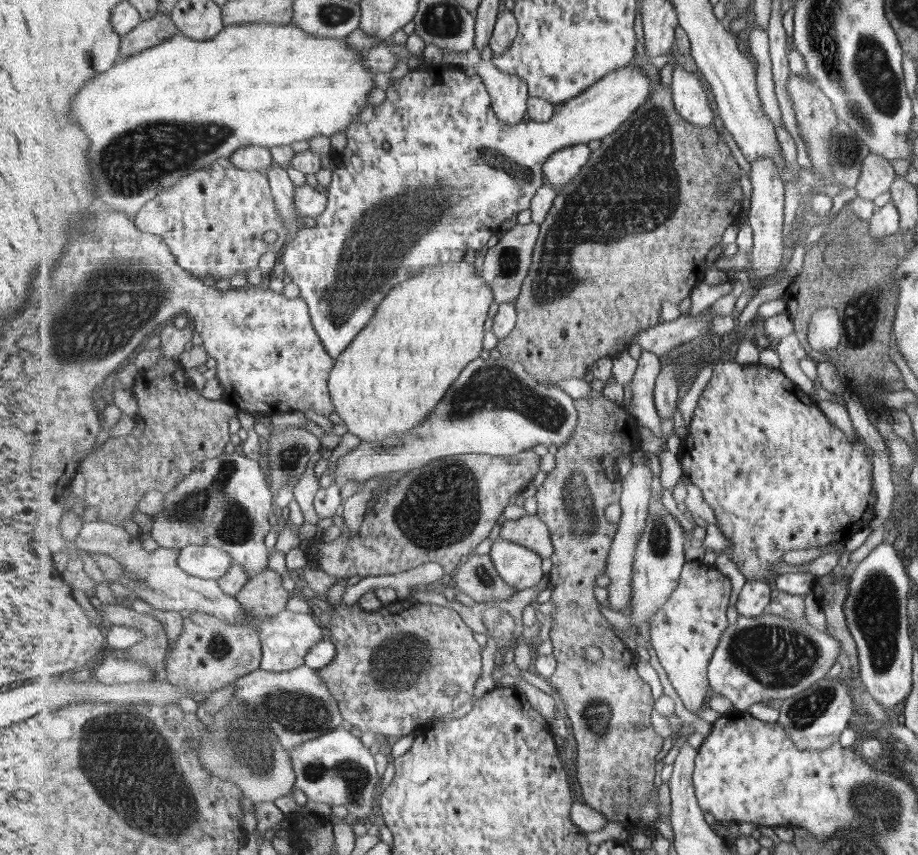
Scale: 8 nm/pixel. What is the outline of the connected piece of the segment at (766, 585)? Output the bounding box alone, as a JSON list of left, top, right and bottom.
[736,580,773,618]

